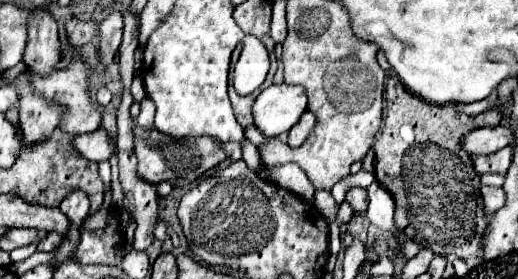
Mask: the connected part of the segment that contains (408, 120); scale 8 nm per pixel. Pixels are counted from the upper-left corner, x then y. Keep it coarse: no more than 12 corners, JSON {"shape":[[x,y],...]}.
{"shape":[[388,78],[374,174],[396,226],[482,260],[488,216],[460,142],[482,118]]}

